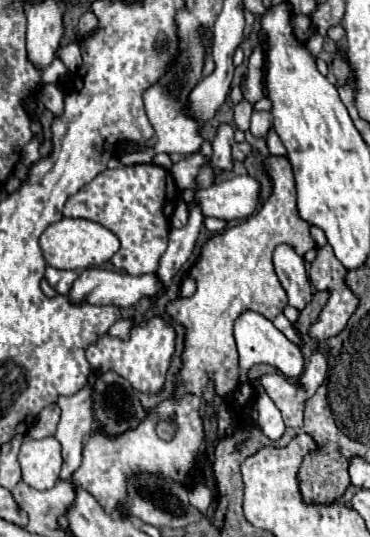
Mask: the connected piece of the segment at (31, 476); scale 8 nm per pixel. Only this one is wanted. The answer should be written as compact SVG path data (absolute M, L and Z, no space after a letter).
M26 437L18 455L22 467L22 481L38 491L54 487L62 469L60 449L62 445L54 437L38 441Z

